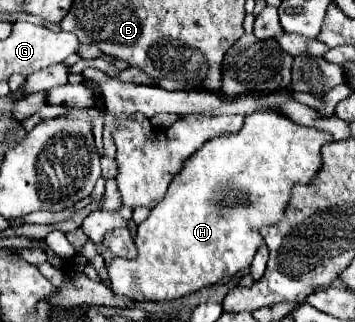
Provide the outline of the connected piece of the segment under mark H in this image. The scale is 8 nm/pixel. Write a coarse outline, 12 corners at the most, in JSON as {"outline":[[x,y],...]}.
{"outline":[[276,110],[206,142],[112,290],[172,300],[248,268],[332,134]]}

